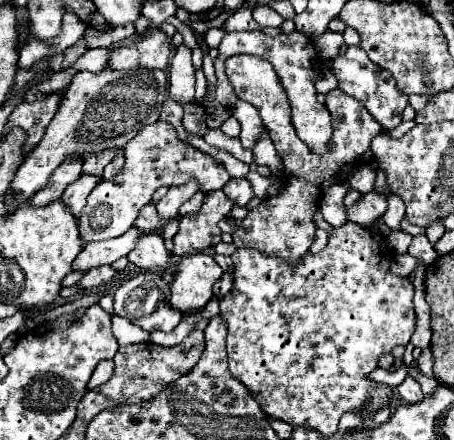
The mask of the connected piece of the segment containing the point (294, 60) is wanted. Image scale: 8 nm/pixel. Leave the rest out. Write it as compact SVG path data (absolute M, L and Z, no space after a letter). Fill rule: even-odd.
M298 30L292 32L292 34L278 34L278 36L266 36L262 32L230 32L222 38L220 46L218 46L220 54L216 58L216 92L214 92L214 98L226 106L226 108L232 108L236 104L236 94L234 94L234 88L232 84L228 82L226 74L224 74L224 62L228 56L234 56L234 54L258 54L262 58L266 58L276 74L282 78L282 84L286 88L286 94L290 98L290 106L292 106L292 124L298 132L298 138L314 152L314 154L328 154L330 150L330 140L332 140L332 122L330 122L330 112L324 104L320 104L316 100L316 80L320 76L320 60L318 60L318 54L316 54L316 48L314 48L314 42L306 36L306 34L300 34Z

